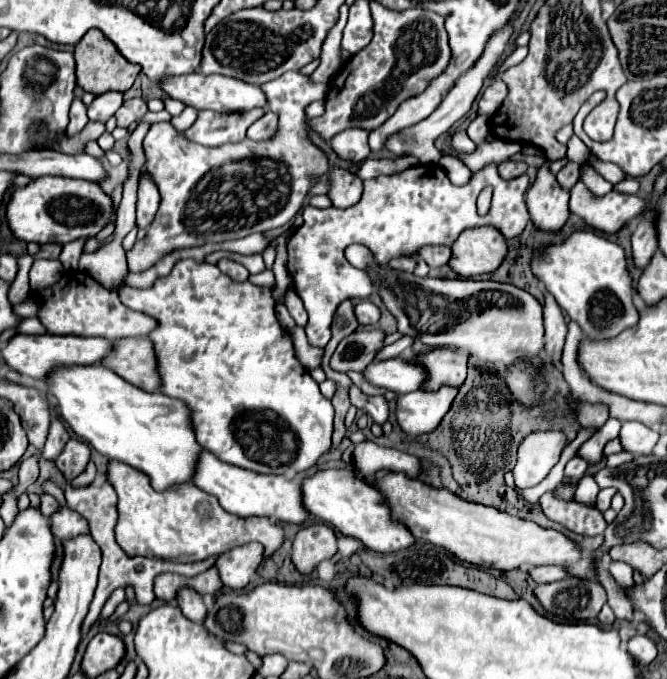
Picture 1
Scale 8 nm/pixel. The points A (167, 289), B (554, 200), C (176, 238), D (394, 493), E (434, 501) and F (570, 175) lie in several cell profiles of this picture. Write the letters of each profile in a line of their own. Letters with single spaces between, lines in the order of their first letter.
A
B
C
D E
F

